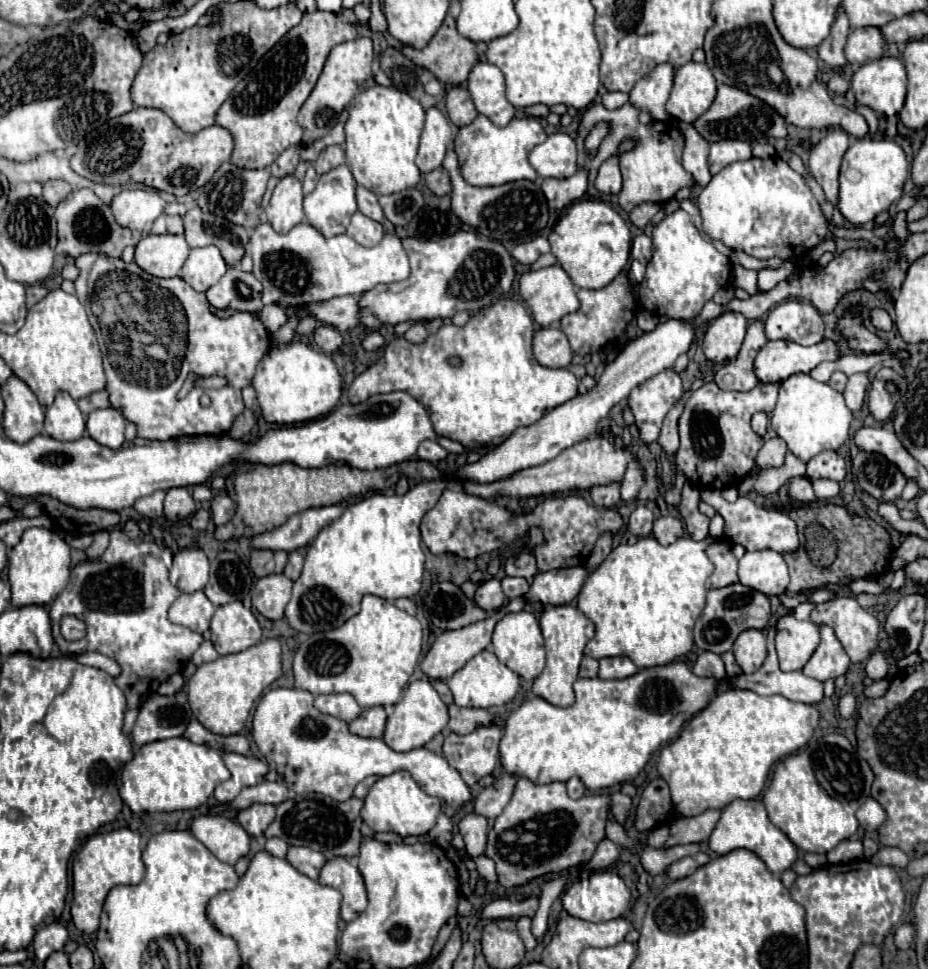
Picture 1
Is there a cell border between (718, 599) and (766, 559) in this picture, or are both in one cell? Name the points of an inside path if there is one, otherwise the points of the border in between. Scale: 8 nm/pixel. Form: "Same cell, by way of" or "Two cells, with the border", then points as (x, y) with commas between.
Two cells, with the border (738, 581), (749, 588), (754, 588), (757, 592), (762, 592), (765, 596), (772, 599)

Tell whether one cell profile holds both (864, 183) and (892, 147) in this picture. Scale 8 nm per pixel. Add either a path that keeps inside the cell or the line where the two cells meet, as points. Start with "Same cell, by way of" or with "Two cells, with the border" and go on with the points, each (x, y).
Same cell, by way of (875, 166)

